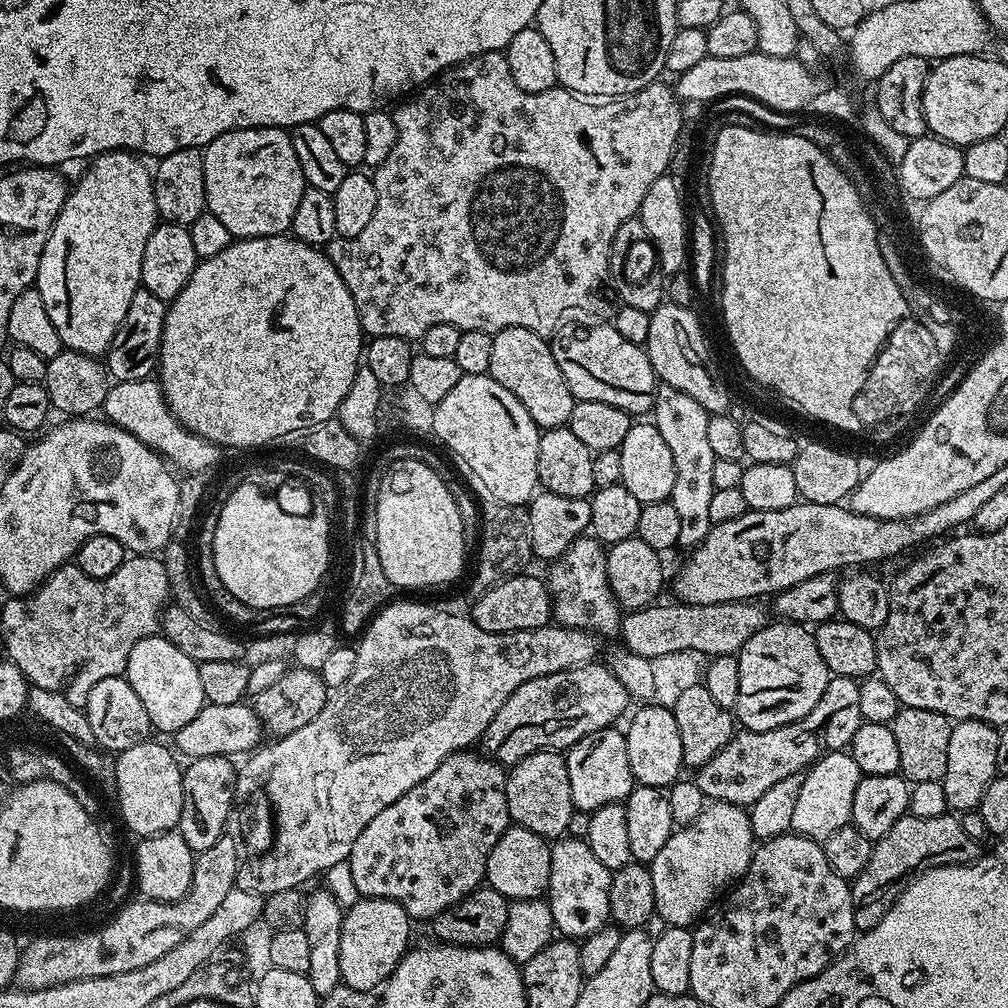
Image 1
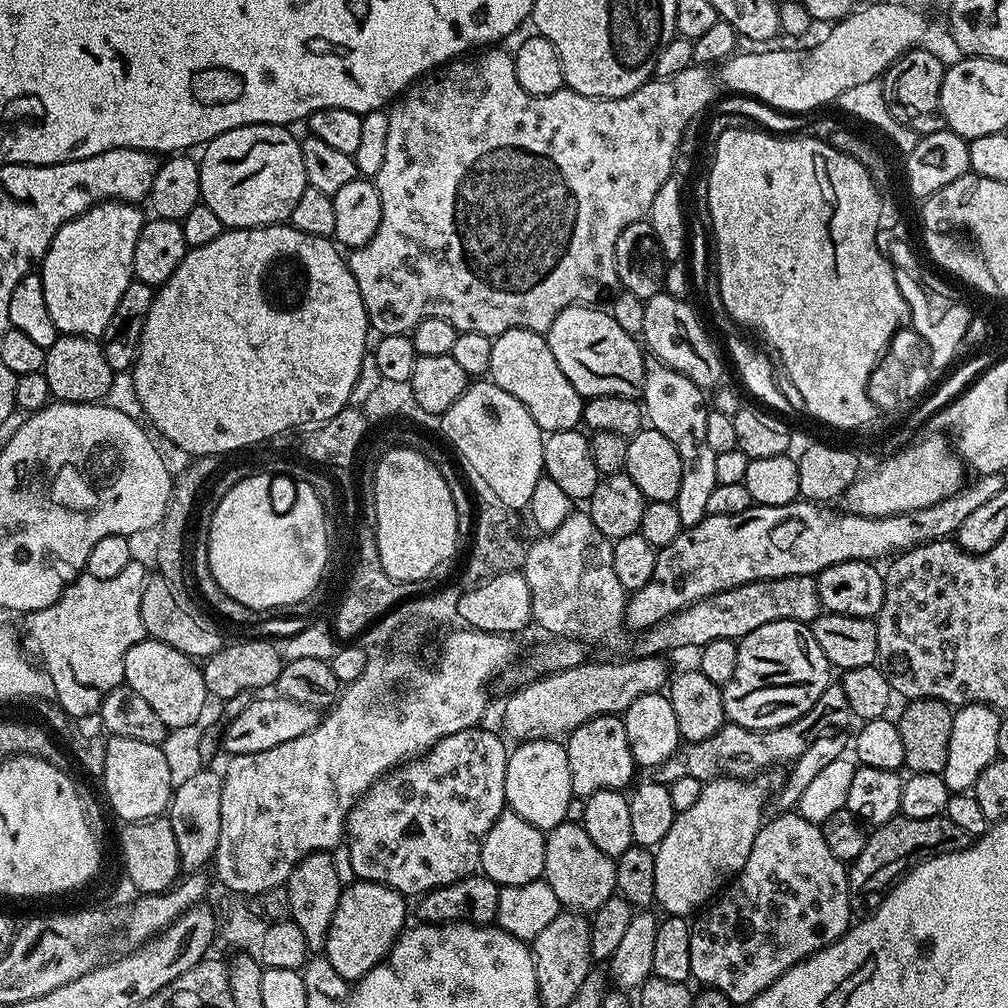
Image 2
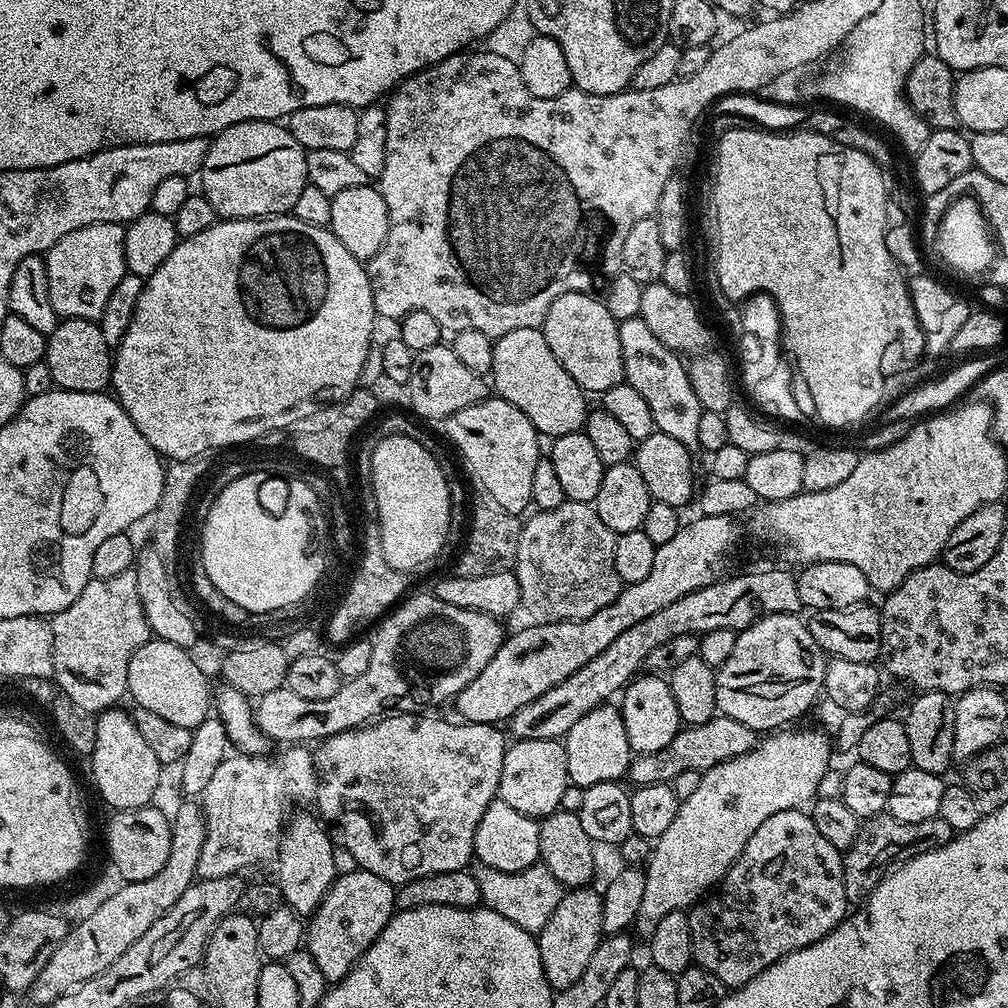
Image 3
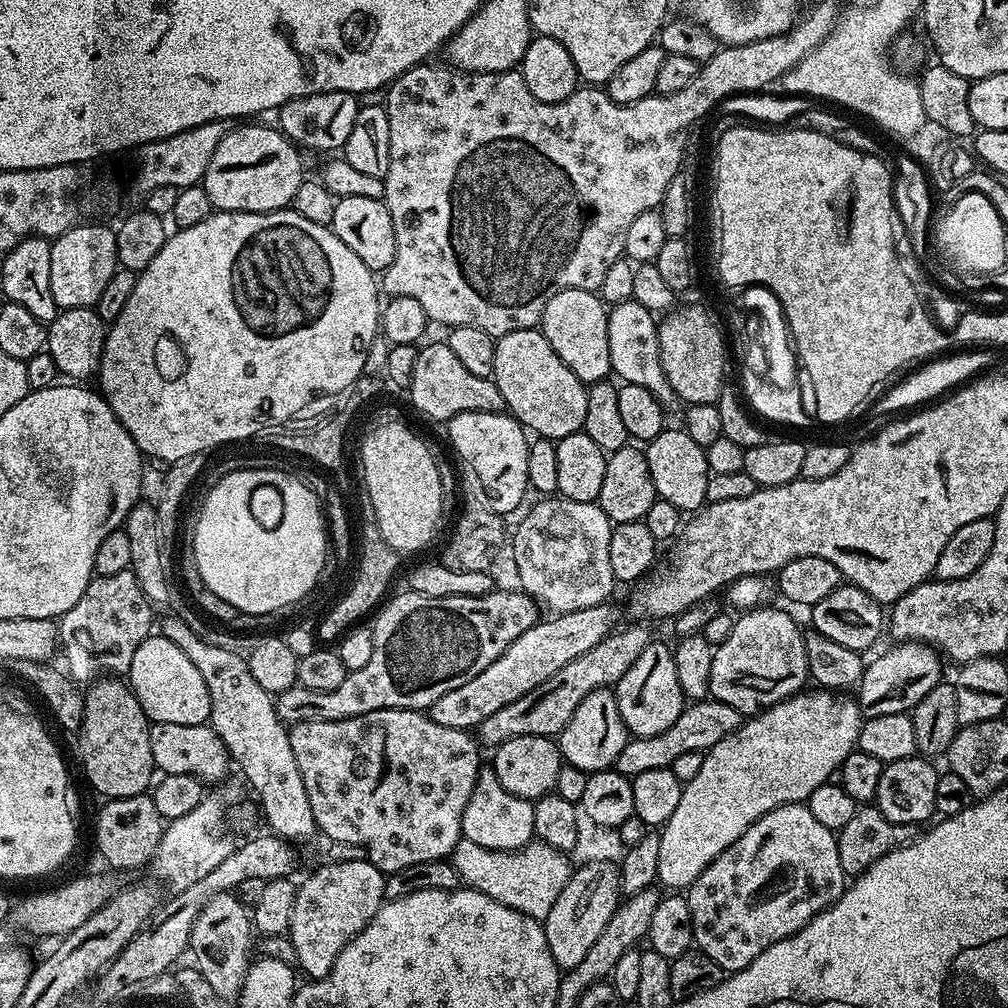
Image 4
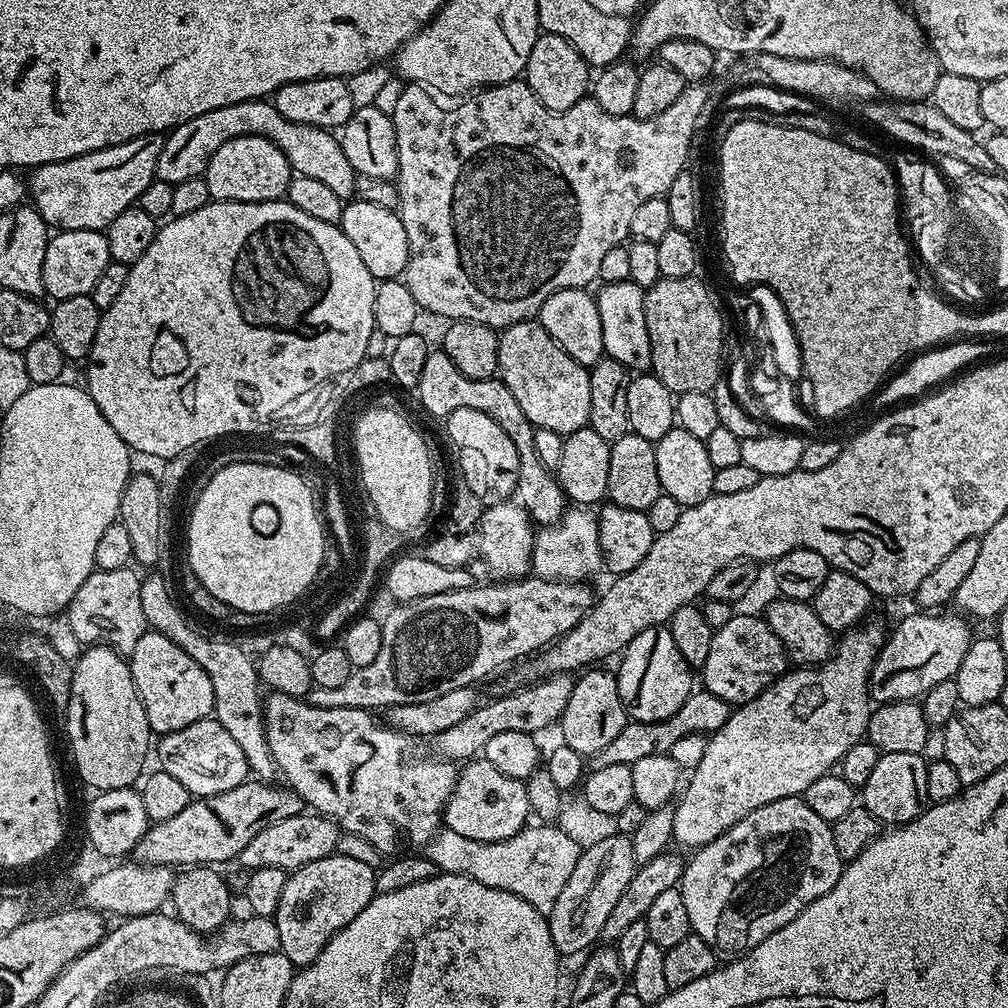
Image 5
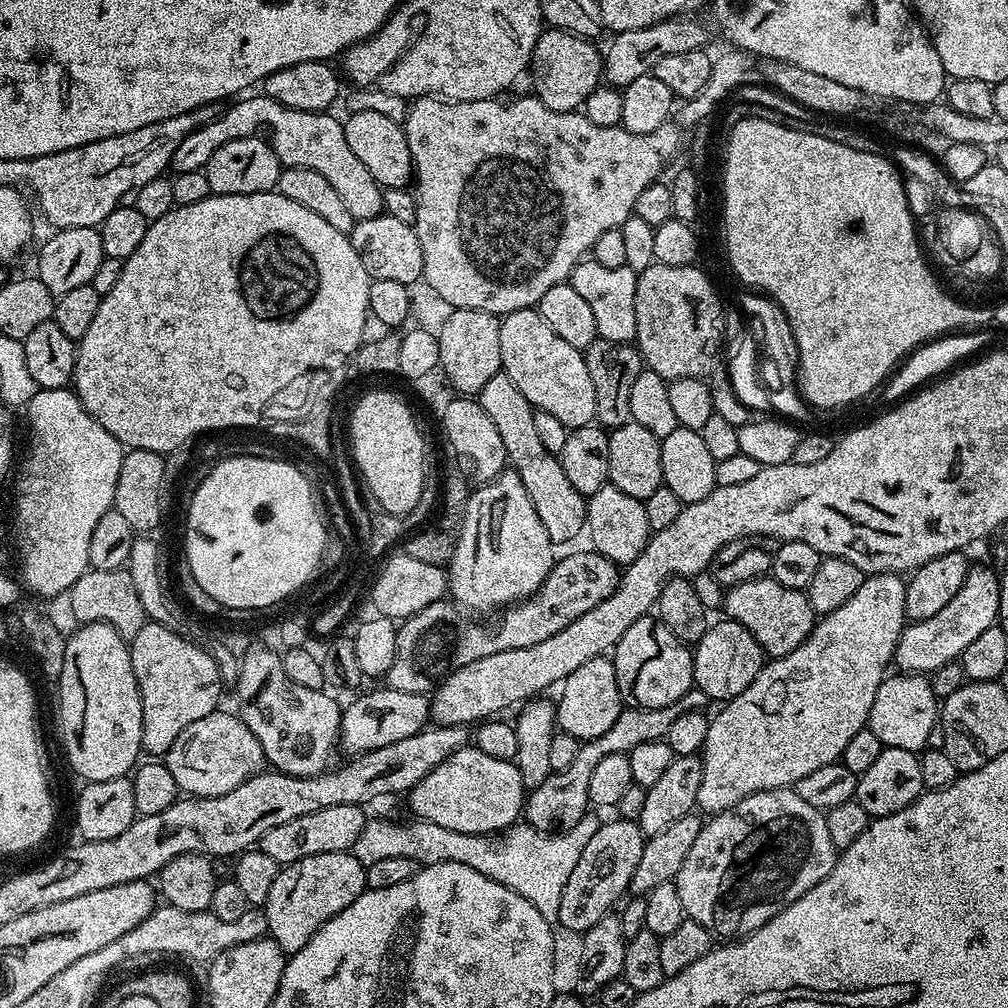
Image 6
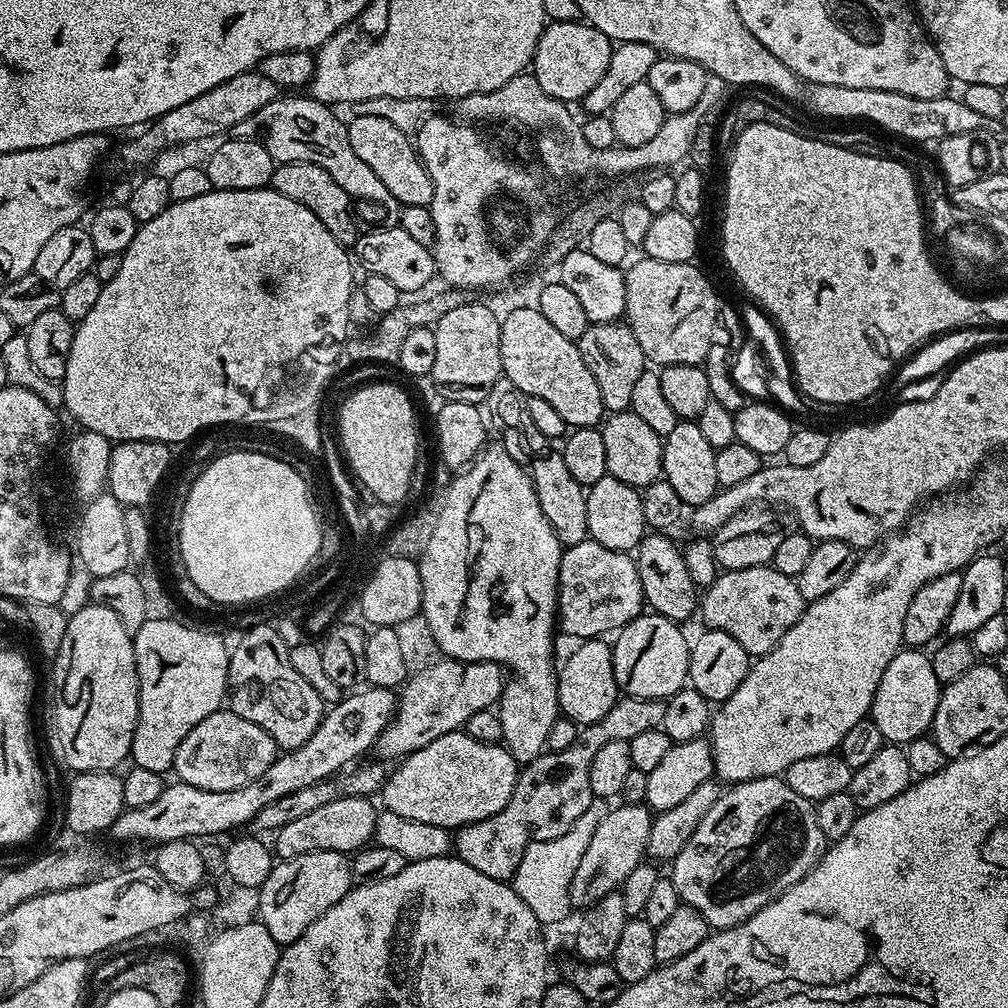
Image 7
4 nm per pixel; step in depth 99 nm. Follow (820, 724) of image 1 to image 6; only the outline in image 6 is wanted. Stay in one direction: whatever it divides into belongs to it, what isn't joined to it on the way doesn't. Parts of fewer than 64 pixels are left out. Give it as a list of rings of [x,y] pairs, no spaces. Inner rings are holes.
[[[693,690],[687,692],[680,699],[678,707],[671,708],[634,708],[625,707],[621,711],[618,722],[606,730],[606,734],[598,734],[598,738],[583,741],[578,750],[578,758],[570,762],[561,772],[552,772],[541,782],[538,787],[527,793],[523,819],[539,832],[555,832],[574,828],[577,822],[586,815],[590,805],[588,803],[588,791],[590,790],[590,777],[606,754],[627,754],[634,750],[634,746],[642,746],[642,742],[662,740],[667,737],[674,718],[678,718],[681,712],[695,712],[707,709],[710,701],[705,692]]]

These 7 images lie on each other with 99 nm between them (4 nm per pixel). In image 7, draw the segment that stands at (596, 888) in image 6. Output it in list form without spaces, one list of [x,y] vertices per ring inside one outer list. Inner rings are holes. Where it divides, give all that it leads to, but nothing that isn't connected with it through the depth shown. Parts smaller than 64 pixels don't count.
[[[620,802],[602,818],[602,826],[594,830],[594,838],[590,838],[590,846],[586,846],[586,854],[582,854],[582,862],[578,862],[578,870],[574,874],[574,882],[570,888],[570,898],[577,909],[592,907],[606,894],[617,891],[624,879],[645,859],[650,838],[650,826],[653,813],[644,804]]]

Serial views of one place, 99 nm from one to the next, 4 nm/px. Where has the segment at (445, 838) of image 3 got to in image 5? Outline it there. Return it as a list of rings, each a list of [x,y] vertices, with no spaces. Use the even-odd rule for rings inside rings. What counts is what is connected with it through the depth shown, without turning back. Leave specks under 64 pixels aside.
[[[273,691],[272,697],[263,701],[264,706],[264,729],[266,730],[266,738],[270,746],[270,754],[274,758],[276,767],[281,777],[285,776],[287,787],[300,795],[301,800],[313,813],[328,816],[335,820],[336,825],[340,827],[345,833],[350,835],[360,835],[370,842],[381,857],[392,858],[401,850],[420,850],[425,844],[430,843],[437,832],[442,827],[442,817],[444,814],[444,807],[448,805],[450,794],[456,785],[456,778],[458,775],[458,768],[451,760],[437,758],[431,751],[424,752],[423,743],[417,742],[413,737],[406,732],[400,732],[398,729],[392,727],[391,724],[380,720],[379,715],[373,714],[366,708],[323,708],[322,706],[314,706],[308,703],[307,699],[299,696],[287,696],[281,692]]]

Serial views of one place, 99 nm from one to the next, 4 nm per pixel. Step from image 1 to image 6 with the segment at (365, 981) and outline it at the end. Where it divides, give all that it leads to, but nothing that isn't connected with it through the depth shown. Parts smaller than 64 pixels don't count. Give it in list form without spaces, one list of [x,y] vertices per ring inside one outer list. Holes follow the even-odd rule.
[[[351,851],[334,854],[310,854],[293,864],[285,864],[280,869],[262,911],[268,923],[267,935],[276,941],[285,954],[302,950],[306,942],[326,921],[334,918],[354,898],[358,898],[368,888],[366,867]]]

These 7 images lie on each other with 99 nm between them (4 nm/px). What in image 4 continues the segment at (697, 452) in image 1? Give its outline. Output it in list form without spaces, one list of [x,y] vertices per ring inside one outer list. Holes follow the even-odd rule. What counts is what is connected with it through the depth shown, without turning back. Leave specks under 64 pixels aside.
[[[631,299],[621,304],[613,304],[608,308],[608,337],[610,338],[610,362],[612,372],[620,375],[623,383],[634,386],[646,386],[654,398],[668,406],[674,400],[674,395],[666,373],[662,368],[662,358],[659,350],[658,320],[646,306]]]

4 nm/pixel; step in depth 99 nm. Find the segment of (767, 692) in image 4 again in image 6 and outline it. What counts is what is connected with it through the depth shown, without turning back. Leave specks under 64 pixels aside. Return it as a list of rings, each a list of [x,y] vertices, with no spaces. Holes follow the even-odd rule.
[[[720,618],[720,621],[713,623],[702,634],[702,638],[694,645],[692,653],[692,678],[695,687],[708,695],[709,701],[727,702],[733,700],[758,674],[766,663],[764,647],[761,646],[737,620]]]

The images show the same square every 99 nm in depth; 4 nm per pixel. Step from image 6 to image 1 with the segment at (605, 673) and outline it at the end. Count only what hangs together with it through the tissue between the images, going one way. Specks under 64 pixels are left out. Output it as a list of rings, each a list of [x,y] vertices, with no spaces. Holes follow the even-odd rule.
[[[613,726],[594,731],[567,749],[570,774],[570,798],[578,812],[593,812],[607,804],[618,804],[628,799],[634,781],[630,770],[630,754],[626,754],[627,735]]]

